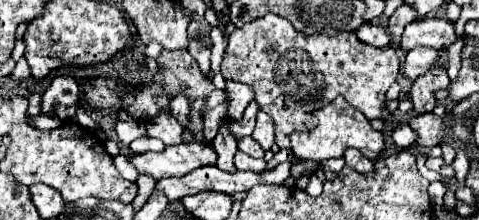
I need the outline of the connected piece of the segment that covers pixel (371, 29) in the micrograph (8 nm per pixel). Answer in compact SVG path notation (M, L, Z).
M370 23L363 24L355 33L360 41L370 43L374 47L384 47L384 45L390 45L390 41L392 41L384 27L376 27L376 25L370 25Z

